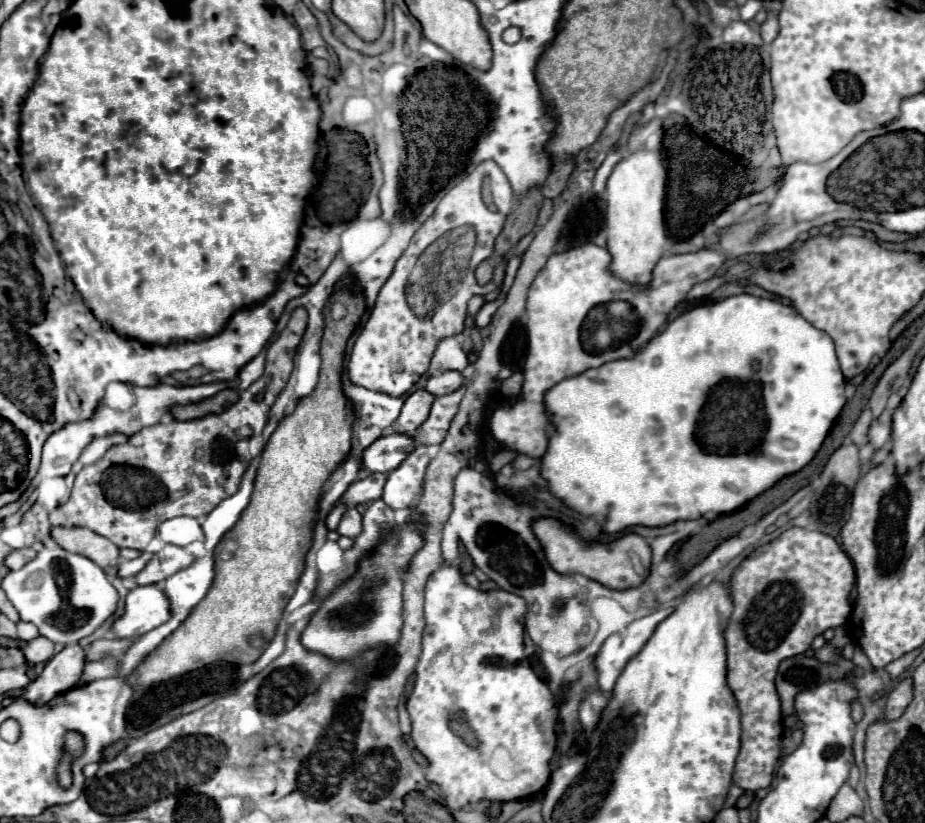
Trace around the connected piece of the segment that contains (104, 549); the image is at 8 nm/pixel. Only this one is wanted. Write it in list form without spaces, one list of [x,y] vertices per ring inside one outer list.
[[[54,526],[52,540],[60,544],[64,550],[80,554],[96,562],[108,576],[116,576],[118,572],[118,546],[108,538],[80,526]]]

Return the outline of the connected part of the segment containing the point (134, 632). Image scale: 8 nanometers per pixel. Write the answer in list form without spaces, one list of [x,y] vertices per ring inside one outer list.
[[[136,586],[126,596],[124,614],[112,622],[116,638],[138,638],[170,618],[170,606],[164,592],[156,586]]]

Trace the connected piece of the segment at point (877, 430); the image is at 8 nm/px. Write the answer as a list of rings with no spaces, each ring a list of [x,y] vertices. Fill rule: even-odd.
[[[884,410],[870,426],[870,444],[878,450],[892,440],[892,410]]]

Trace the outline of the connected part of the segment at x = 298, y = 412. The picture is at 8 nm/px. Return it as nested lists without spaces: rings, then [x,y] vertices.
[[[350,274],[338,282],[338,288],[334,292],[334,298],[342,302],[348,310],[344,320],[332,320],[330,314],[326,314],[326,330],[322,338],[322,368],[320,368],[320,380],[314,392],[306,398],[302,398],[292,414],[286,414],[280,420],[280,426],[270,436],[266,448],[260,456],[260,466],[256,470],[254,490],[252,498],[242,512],[236,526],[230,530],[230,534],[236,534],[236,548],[230,552],[228,560],[222,560],[220,554],[216,556],[216,576],[214,582],[204,596],[204,600],[192,610],[192,614],[180,624],[178,630],[174,630],[140,666],[136,666],[136,674],[128,676],[128,682],[132,682],[132,688],[148,688],[152,684],[158,684],[162,680],[170,680],[176,676],[184,676],[192,670],[200,670],[214,662],[230,662],[236,666],[252,664],[268,646],[272,640],[276,626],[282,618],[284,606],[288,604],[288,598],[292,598],[296,590],[296,582],[304,570],[304,554],[310,548],[312,542],[312,522],[314,522],[314,510],[318,502],[318,494],[322,484],[328,480],[328,476],[336,470],[336,466],[348,456],[348,450],[352,448],[352,426],[356,420],[356,414],[352,410],[350,402],[344,402],[342,392],[342,364],[344,364],[344,350],[350,334],[354,332],[356,324],[360,322],[362,314],[366,312],[366,300],[364,290],[358,284],[356,276]]]

